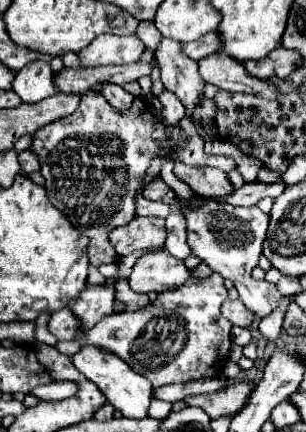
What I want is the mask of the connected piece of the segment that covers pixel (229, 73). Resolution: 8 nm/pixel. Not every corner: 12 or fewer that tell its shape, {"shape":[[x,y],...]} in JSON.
{"shape":[[213,53],[199,63],[203,81],[219,89],[277,99],[269,83],[243,63]]}

